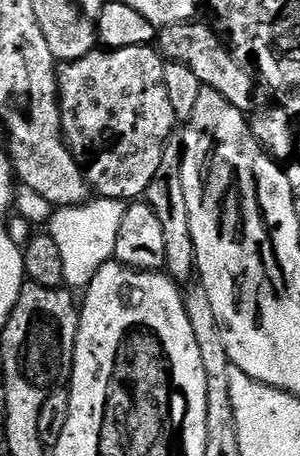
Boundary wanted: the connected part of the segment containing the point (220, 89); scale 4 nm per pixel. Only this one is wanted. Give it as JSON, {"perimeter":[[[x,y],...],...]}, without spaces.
{"perimeter":[[[192,19],[182,21],[179,25],[162,26],[157,33],[157,48],[160,54],[168,62],[179,62],[189,67],[203,87],[225,95],[225,99],[229,99],[229,103],[233,103],[233,107],[237,107],[244,115],[264,108],[264,90],[256,74],[232,55],[230,48],[224,44],[220,34],[210,24],[198,25],[197,22],[198,20]]]}

